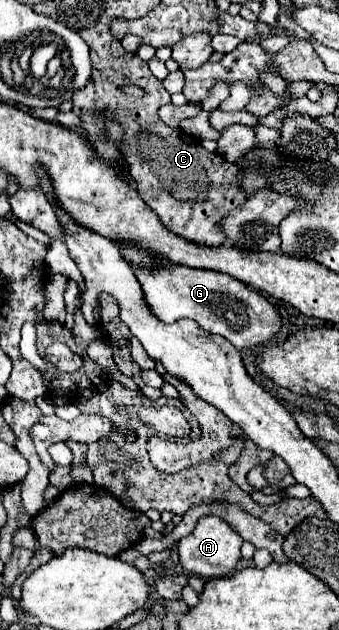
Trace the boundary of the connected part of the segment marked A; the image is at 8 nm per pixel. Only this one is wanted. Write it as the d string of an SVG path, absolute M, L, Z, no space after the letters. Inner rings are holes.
M207 515L197 521L195 531L189 537L183 537L177 543L177 553L185 571L201 575L203 579L213 579L213 577L225 577L233 573L237 561L241 559L241 545L243 545L243 539L239 537L237 531L225 525L223 519L215 515Z

